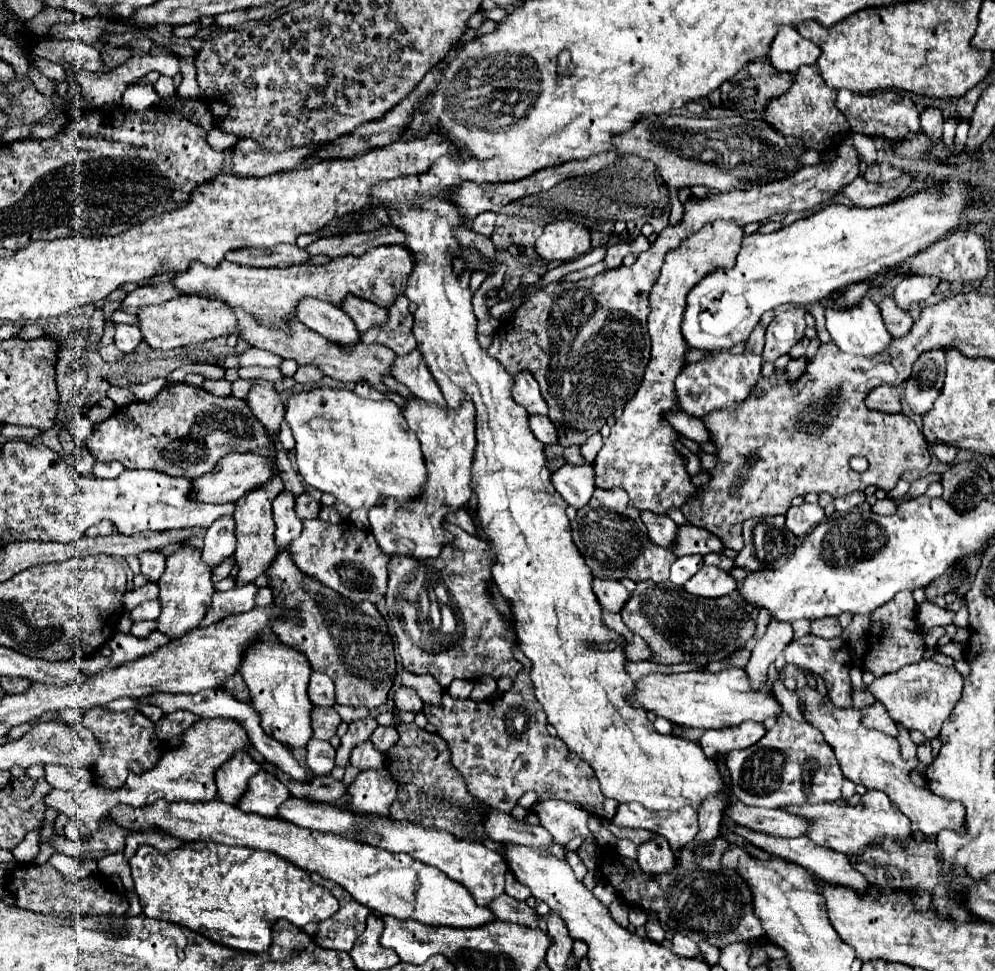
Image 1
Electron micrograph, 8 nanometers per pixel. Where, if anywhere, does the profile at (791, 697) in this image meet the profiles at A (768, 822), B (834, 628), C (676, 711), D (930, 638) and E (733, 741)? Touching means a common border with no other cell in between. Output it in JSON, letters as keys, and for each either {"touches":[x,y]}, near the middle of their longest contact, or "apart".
{"A":{"touches":[758,806]},"B":"apart","C":{"touches":[778,701]},"D":"apart","E":{"touches":[743,748]}}

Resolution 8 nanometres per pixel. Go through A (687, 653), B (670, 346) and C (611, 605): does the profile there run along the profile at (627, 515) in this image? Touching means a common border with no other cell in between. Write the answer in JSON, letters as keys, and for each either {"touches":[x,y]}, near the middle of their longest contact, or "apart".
{"A":{"touches":[652,580]},"B":{"touches":[623,490]},"C":{"touches":[606,579]}}

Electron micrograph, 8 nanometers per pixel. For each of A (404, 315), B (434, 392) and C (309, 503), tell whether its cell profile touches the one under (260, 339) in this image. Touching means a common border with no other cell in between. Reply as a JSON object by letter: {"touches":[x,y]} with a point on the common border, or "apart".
{"A":{"touches":[381,345]},"B":{"touches":[392,365]},"C":"apart"}

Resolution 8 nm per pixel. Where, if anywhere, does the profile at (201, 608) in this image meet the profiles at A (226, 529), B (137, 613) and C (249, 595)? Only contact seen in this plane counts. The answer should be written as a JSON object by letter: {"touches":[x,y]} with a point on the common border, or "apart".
{"A":{"touches":[204,562]},"B":{"touches":[160,608]},"C":{"touches":[209,607]}}

